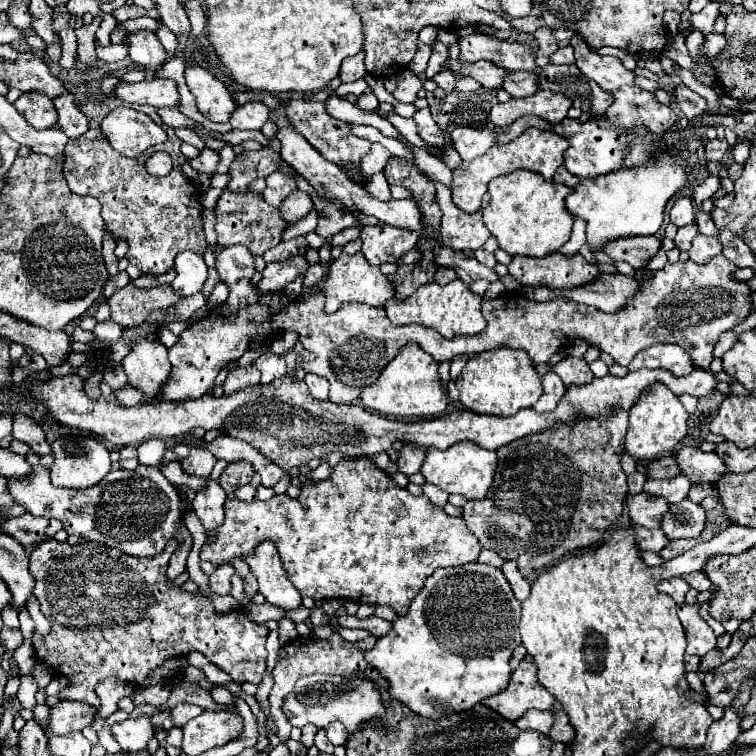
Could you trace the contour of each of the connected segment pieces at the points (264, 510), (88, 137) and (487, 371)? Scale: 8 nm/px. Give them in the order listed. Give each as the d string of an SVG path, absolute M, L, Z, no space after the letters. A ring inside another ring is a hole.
M346 458L332 470L330 478L300 486L302 494L298 498L274 496L266 502L244 502L238 498L228 500L224 506L226 520L214 534L214 540L202 548L200 558L212 562L214 566L224 566L234 558L252 554L258 542L270 540L280 552L290 582L302 596L310 596L314 600L338 598L352 600L356 604L382 604L390 606L398 616L406 614L410 602L436 568L476 562L482 546L474 534L466 530L462 516L448 516L426 496L412 496L408 490L400 488L388 472L378 468L372 458Z
M82 96L80 100L76 100L76 106L86 114L90 126L84 136L68 140L65 147L64 178L74 194L82 196L88 194L98 198L98 202L102 204L102 218L106 222L106 228L114 234L116 240L124 238L128 242L128 252L126 252L128 262L138 266L146 274L164 274L174 266L174 258L180 250L194 250L202 254L206 250L206 238L202 232L200 194L196 186L182 172L186 158L180 152L182 140L176 136L174 128L162 122L154 106L126 104L116 96L110 96L106 100ZM114 106L130 106L148 114L152 120L156 118L156 122L162 122L160 126L168 132L168 140L162 145L149 148L145 156L124 158L110 146L110 142L98 128L100 120ZM163 150L172 156L174 168L168 176L154 178L146 172L145 161L153 153Z
M500 348L472 356L462 368L456 386L464 408L490 416L514 416L522 408L532 408L542 394L540 378L532 360L524 350L514 348Z

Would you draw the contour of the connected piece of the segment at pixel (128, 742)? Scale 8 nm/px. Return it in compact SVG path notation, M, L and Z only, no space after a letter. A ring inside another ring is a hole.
M140 714L114 724L112 734L118 740L120 748L126 754L130 754L130 752L144 752L148 746L148 740L154 736L154 730L152 730L150 718L146 714Z

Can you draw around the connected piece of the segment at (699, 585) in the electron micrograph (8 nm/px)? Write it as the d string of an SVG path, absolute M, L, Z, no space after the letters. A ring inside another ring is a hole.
M694 572L694 574L688 574L688 576L684 576L686 578L686 582L692 586L692 588L696 588L698 592L704 592L704 590L710 590L712 588L712 582L710 582L710 578L704 574L704 572Z

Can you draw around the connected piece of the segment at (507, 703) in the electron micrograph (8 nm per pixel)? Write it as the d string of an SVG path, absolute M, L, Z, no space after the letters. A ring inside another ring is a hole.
M522 660L520 666L512 672L508 688L496 696L486 698L482 704L490 706L512 722L530 708L552 710L556 706L554 696L538 682L538 668L526 660Z

